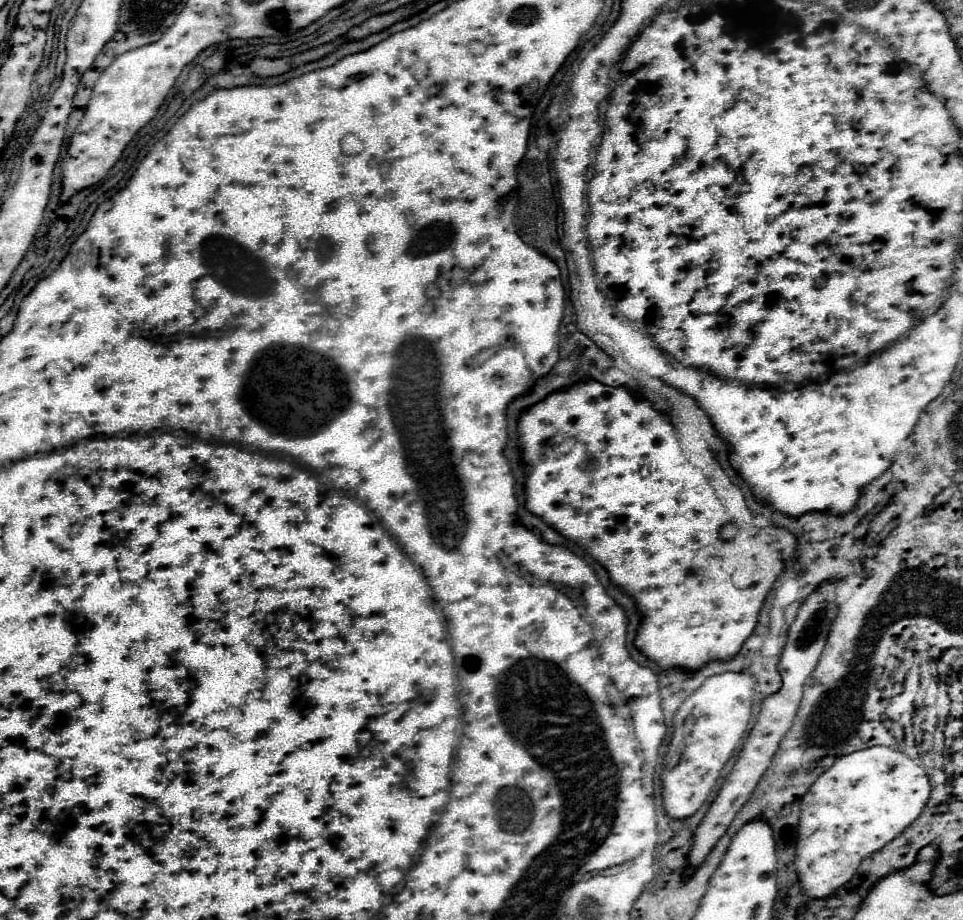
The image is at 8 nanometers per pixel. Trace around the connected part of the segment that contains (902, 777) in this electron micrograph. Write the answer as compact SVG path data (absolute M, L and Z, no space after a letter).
M869 747L837 757L801 799L795 850L801 893L827 899L843 887L867 855L887 845L919 817L929 791L925 769L901 751Z

